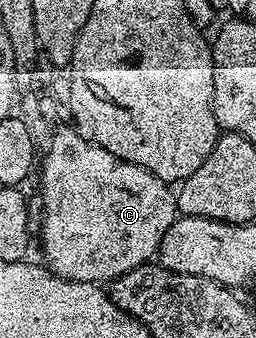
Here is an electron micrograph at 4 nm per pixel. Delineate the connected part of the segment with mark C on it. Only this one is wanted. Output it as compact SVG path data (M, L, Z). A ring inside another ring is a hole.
M67 126L67 128L55 127L49 133L48 139L50 139L50 145L46 148L46 157L43 160L41 157L40 160L40 172L42 168L42 189L40 189L40 195L43 198L44 214L40 241L42 241L43 256L41 259L44 261L45 267L49 268L54 275L62 280L75 280L76 282L88 282L89 284L102 286L107 282L120 279L121 276L128 274L132 270L136 270L141 264L151 263L158 255L160 238L164 238L164 233L167 232L168 226L172 226L172 222L178 219L180 215L175 189L156 174L144 170L144 166L136 166L132 162L124 162L120 158L116 158L116 154L108 154L108 150L88 142L79 134L77 128L73 126Z

